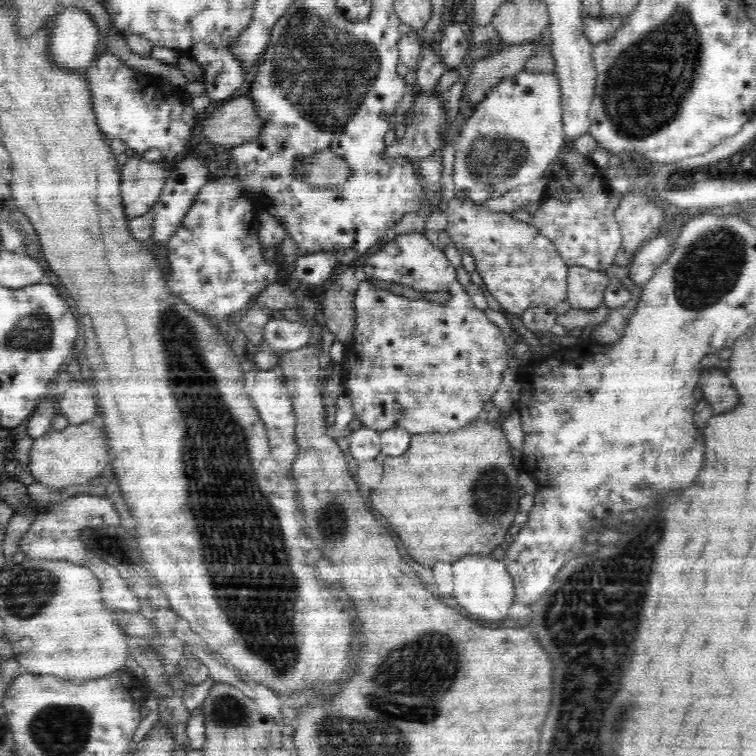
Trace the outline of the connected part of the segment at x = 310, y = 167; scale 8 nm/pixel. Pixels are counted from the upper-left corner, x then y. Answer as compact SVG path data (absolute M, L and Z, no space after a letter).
M329 150L296 158L294 164L296 179L302 179L316 186L344 184L349 174L347 162Z

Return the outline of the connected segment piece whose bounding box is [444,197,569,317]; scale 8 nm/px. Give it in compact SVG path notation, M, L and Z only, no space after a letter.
M454 197L448 201L445 216L448 222L445 233L454 242L460 254L468 252L474 258L476 271L480 273L488 292L498 300L498 304L510 314L520 317L532 304L545 304L556 307L567 300L567 273L569 267L560 256L554 243L538 229L528 223L513 218L508 213L494 212L481 203Z

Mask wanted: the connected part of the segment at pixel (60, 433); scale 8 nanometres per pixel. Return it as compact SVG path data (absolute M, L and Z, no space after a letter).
M82 422L69 424L64 430L50 431L34 439L28 466L35 483L44 484L50 490L62 491L98 478L109 463L111 455L106 434L102 432L102 428L94 428L90 422Z

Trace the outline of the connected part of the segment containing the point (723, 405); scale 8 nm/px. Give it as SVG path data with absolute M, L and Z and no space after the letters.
M710 372L702 376L700 388L704 392L700 396L710 402L710 406L714 408L714 414L722 414L738 406L738 394L732 388L732 382L722 372Z

